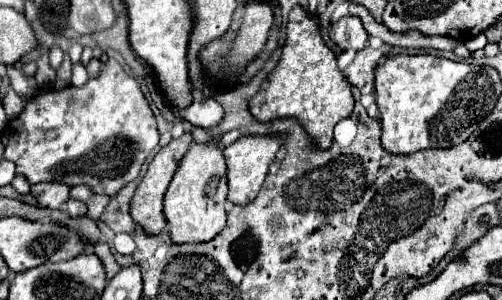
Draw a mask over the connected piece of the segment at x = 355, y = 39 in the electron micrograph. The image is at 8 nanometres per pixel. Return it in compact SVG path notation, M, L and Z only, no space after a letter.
M342 17L340 21L332 23L330 37L340 49L352 49L352 51L362 51L368 41L368 33L358 17Z

